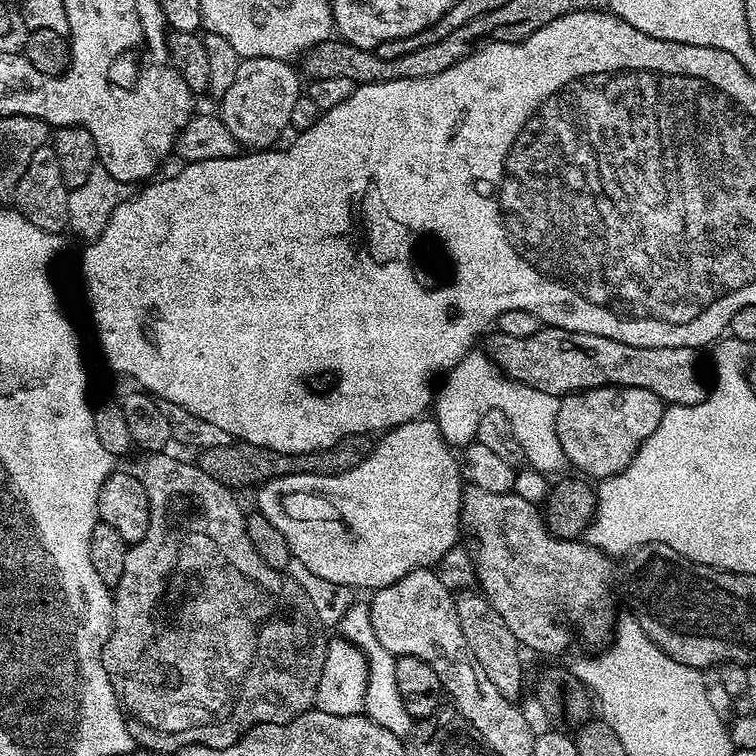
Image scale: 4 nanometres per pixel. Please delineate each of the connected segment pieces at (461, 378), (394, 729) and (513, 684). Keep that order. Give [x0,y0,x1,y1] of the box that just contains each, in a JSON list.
[[434,350,565,474],[337,601,414,738],[455,594,524,702]]

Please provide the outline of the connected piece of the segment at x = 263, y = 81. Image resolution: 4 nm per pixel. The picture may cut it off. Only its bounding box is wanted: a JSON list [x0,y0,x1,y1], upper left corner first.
[218,56,302,149]

